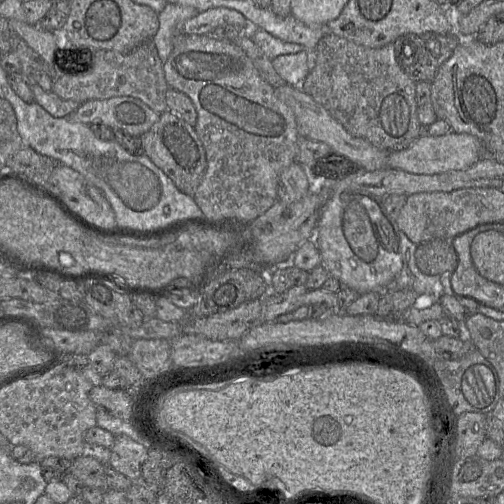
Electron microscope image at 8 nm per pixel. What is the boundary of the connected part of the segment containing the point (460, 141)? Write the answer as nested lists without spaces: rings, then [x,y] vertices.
[[[450,131],[441,136],[420,136],[409,147],[391,151],[388,155],[387,167],[414,174],[437,174],[452,170],[466,169],[483,157],[481,141],[467,133]]]

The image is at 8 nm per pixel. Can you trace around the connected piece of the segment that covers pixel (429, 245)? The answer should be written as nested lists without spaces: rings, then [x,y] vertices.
[[[433,239],[418,244],[415,260],[421,272],[427,275],[441,275],[451,272],[458,265],[458,256],[452,244],[453,239]]]

